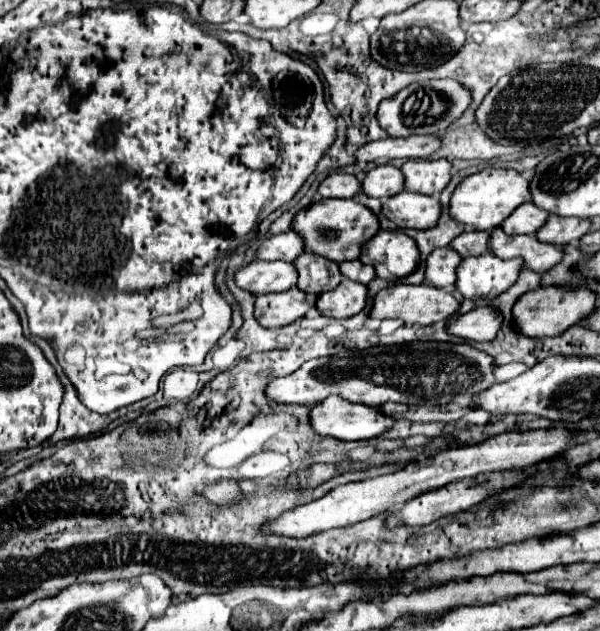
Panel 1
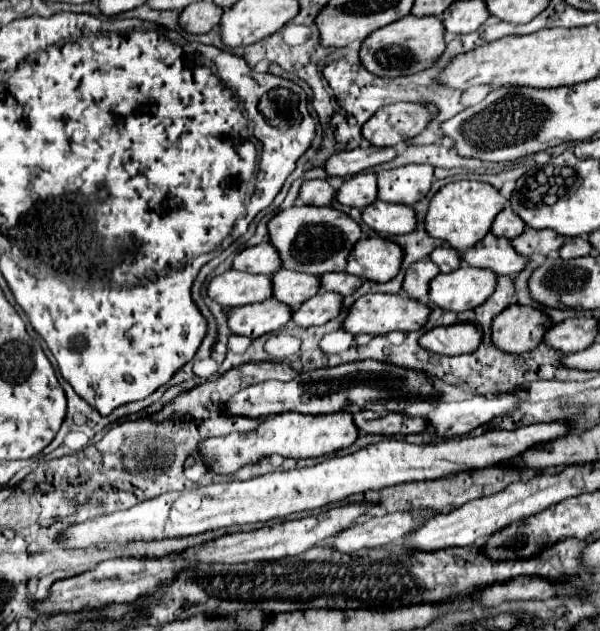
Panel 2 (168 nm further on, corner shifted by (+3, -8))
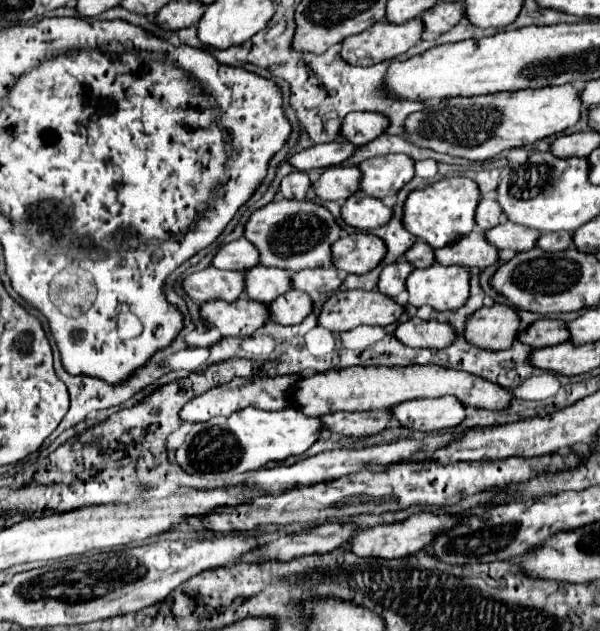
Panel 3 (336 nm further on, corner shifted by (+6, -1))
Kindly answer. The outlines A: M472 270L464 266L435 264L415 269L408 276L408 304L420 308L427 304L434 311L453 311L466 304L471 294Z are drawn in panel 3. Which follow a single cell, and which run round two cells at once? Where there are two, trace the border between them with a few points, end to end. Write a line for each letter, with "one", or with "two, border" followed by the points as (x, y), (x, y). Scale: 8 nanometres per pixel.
A: one

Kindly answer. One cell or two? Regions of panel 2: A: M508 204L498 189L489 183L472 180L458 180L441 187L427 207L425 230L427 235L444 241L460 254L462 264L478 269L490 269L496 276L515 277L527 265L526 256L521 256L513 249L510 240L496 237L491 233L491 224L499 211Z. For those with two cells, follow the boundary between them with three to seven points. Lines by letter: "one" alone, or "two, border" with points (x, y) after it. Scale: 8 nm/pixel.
A: two, border (489, 232), (466, 251), (459, 253)

